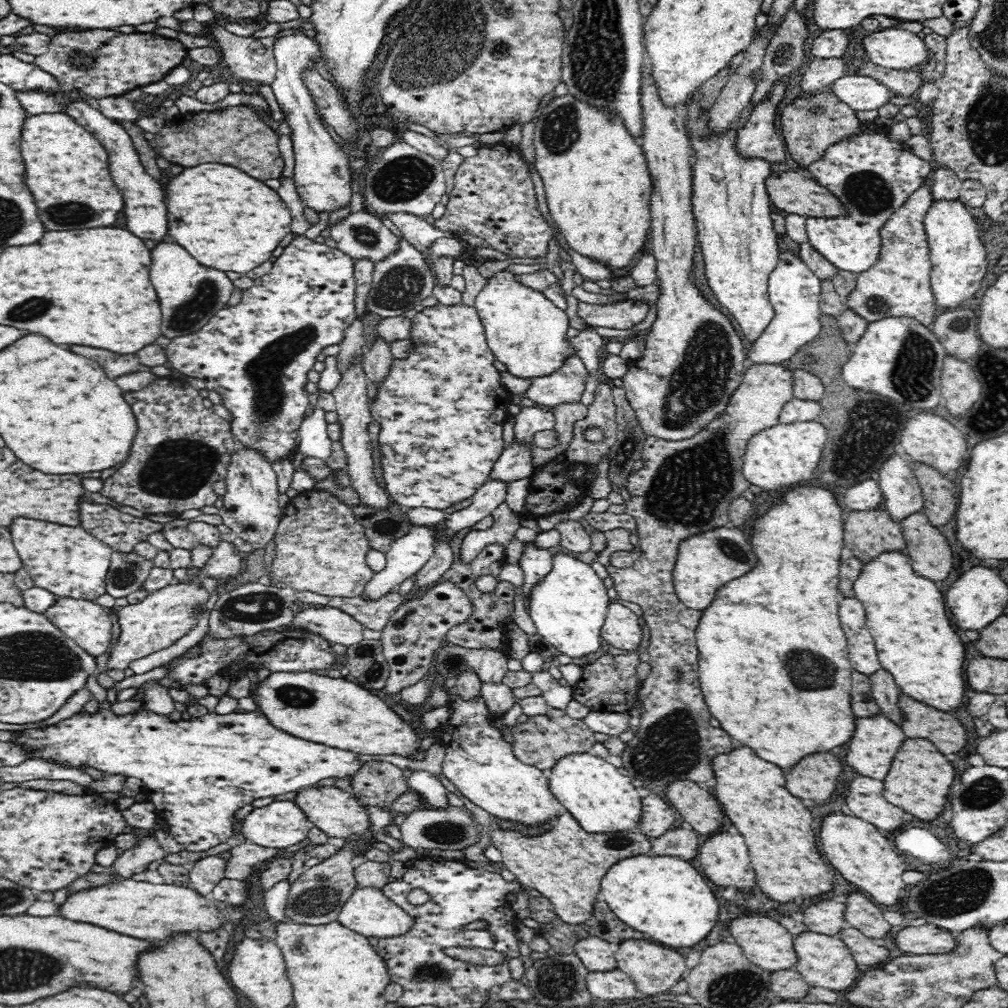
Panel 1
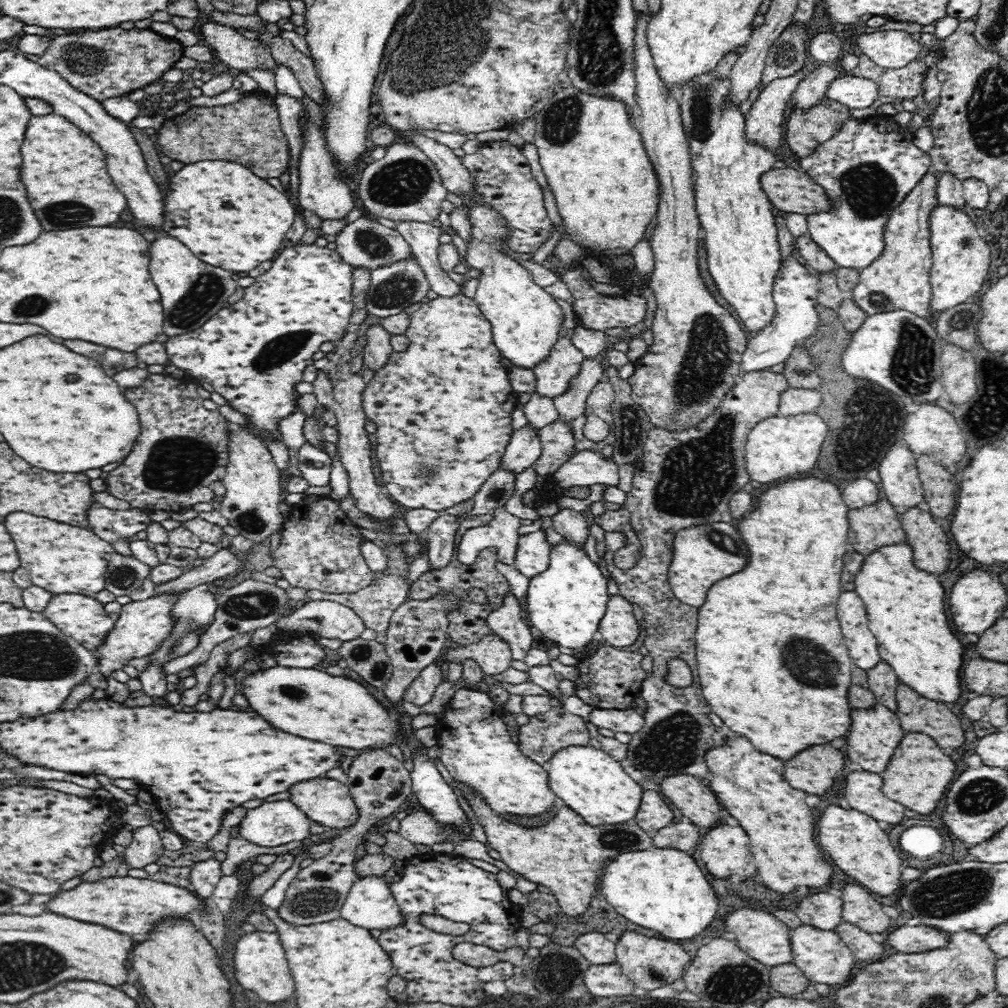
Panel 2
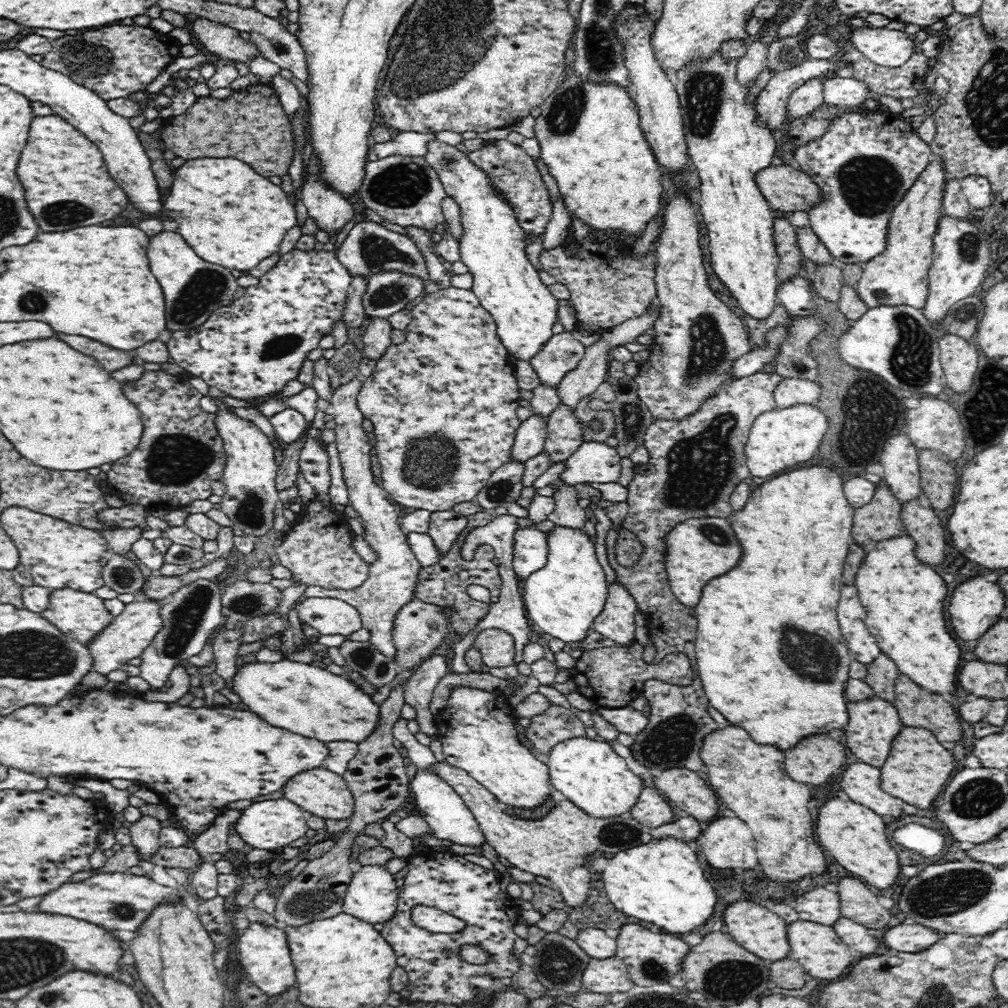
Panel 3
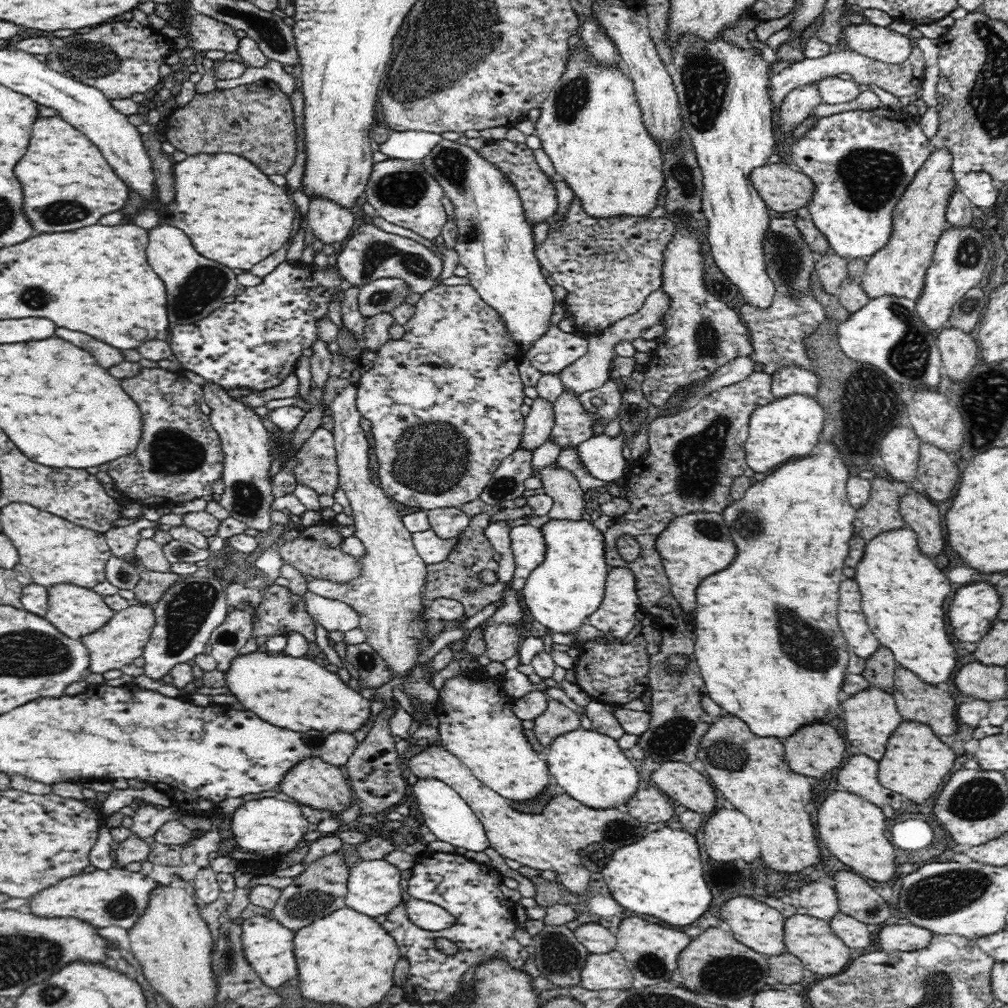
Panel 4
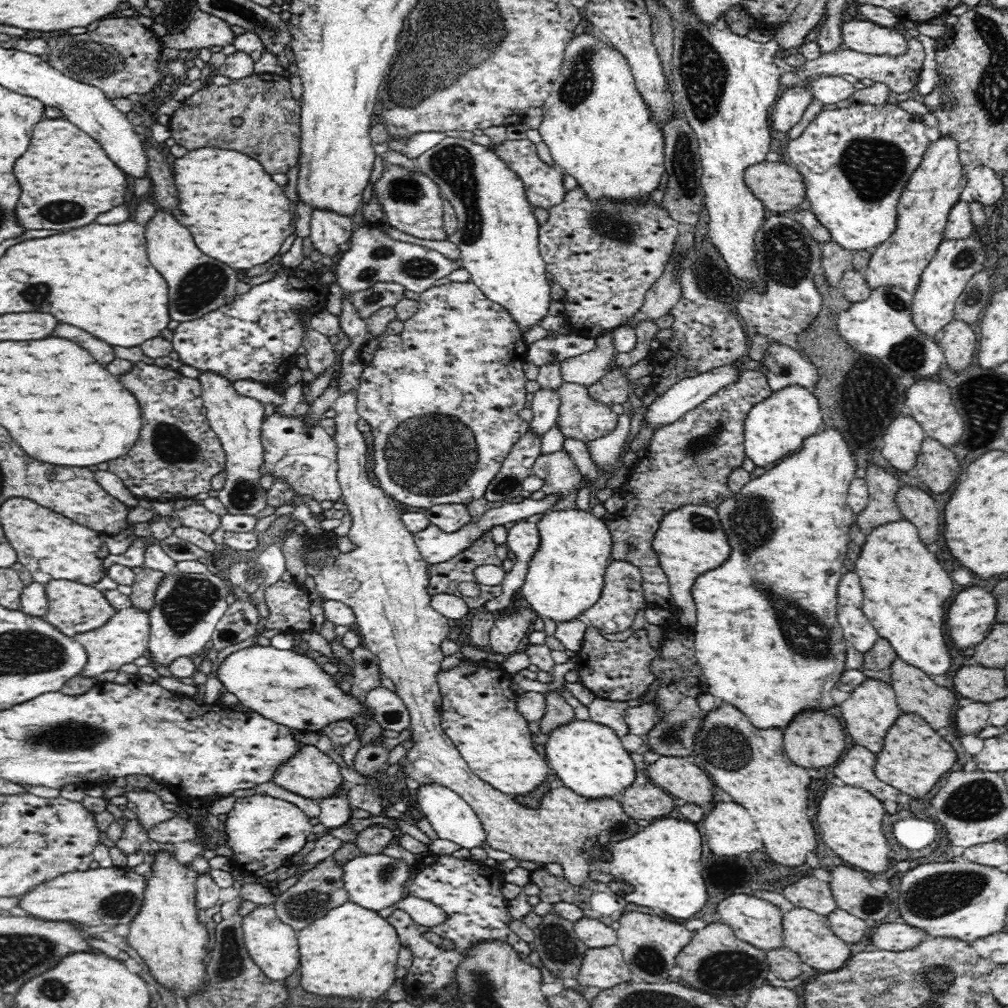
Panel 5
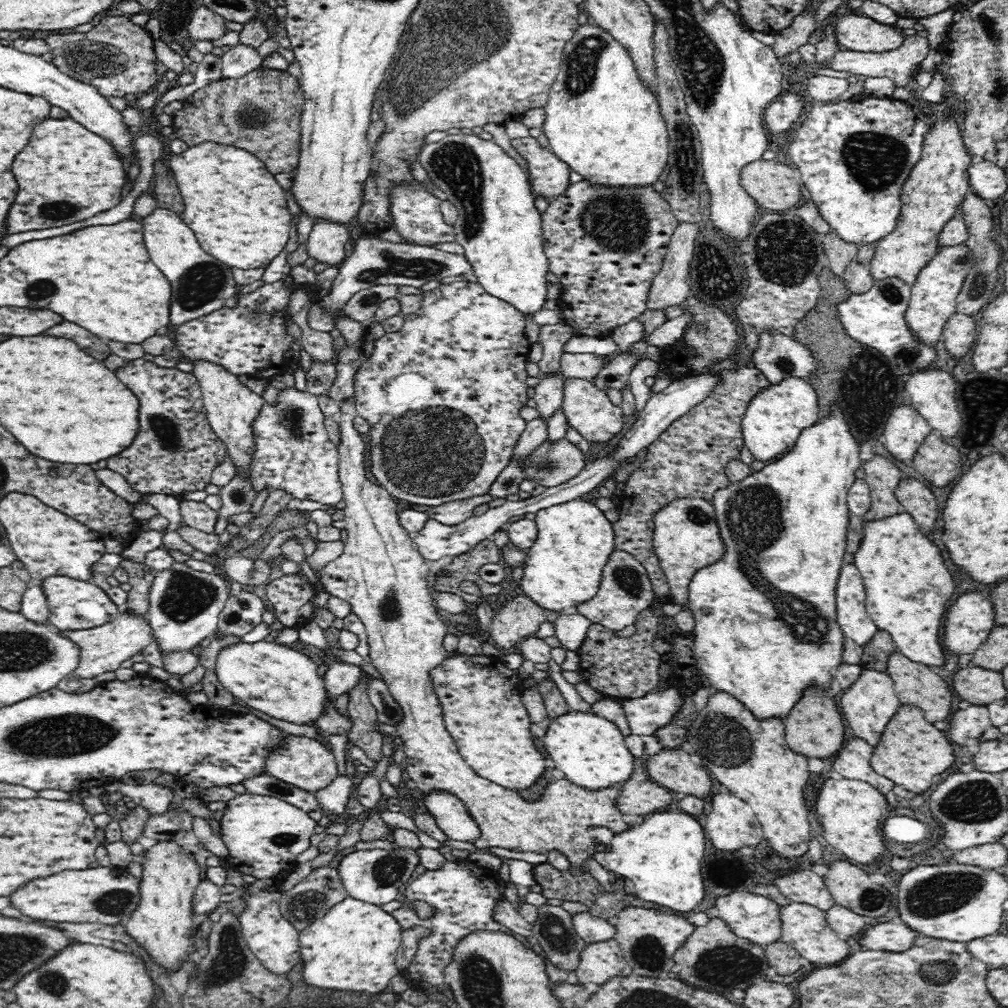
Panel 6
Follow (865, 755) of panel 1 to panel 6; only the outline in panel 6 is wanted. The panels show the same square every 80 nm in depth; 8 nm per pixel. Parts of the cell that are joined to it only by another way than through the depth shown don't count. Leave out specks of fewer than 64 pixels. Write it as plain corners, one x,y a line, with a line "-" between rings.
864,668
858,681
844,691
840,700
840,711
846,724
852,728
854,737
864,739
872,747
878,746
890,718
898,712
901,704
894,690
894,681
887,672

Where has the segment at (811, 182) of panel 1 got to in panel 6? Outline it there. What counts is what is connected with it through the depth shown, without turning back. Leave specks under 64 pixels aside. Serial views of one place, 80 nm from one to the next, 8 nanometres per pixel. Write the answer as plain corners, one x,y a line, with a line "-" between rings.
763,159
752,162
742,170
740,184
746,193
756,200
762,211
788,211
795,209
802,203
799,173
790,168
788,162
781,163
776,160

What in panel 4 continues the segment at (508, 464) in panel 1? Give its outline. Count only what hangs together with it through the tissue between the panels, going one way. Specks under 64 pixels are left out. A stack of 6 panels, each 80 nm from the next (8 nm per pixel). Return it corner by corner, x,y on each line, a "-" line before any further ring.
539,396
534,399
529,414
525,416
519,448
536,450
550,438
555,423
553,410
554,403
544,401

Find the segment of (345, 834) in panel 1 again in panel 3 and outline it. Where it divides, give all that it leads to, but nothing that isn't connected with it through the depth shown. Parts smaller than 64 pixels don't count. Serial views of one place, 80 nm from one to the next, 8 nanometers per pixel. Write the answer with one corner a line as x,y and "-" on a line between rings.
323,766
292,776
282,789
284,790
284,798
291,800
305,812
315,814
324,820
348,820
355,809
353,794
342,775
330,772

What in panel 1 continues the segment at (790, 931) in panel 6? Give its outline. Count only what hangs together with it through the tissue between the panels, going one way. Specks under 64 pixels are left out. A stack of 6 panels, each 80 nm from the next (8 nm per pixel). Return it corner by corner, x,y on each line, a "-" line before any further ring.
806,930
798,936
793,936
793,941
797,956
794,969
804,977
811,987
828,988
837,994
854,987
856,979
860,977
861,968
856,964
845,942
838,936
828,936

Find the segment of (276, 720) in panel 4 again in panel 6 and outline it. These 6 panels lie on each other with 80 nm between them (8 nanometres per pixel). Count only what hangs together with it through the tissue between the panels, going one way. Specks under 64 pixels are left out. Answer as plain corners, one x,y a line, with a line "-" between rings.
275,642
235,643
221,650
215,664
218,681
241,703
272,718
310,724
328,710
328,692
310,653
298,652

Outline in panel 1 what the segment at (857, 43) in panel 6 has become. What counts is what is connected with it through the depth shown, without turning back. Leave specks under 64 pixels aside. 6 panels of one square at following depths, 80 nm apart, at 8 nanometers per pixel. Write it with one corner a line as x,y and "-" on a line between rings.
902,28
876,30
863,38
863,44
869,60
884,68
910,70
929,58
923,35

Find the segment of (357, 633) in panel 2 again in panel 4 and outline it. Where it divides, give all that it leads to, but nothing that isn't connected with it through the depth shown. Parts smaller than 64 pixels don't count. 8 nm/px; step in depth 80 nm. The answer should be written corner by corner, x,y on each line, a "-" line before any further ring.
307,591
302,596
302,599
306,602
306,610
308,610
308,615
310,615
312,621
322,625
328,633
334,631
346,633
359,626
360,616
358,615
358,612
341,600
324,598
323,596
312,594
310,591

